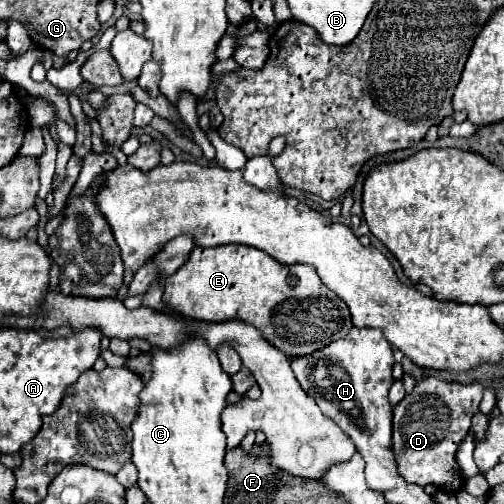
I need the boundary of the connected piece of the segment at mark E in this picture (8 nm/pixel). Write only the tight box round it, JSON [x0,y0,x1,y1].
[163,245,353,359]

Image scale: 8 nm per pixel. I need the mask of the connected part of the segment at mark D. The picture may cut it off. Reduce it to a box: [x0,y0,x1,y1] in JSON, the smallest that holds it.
[393,375,483,491]

